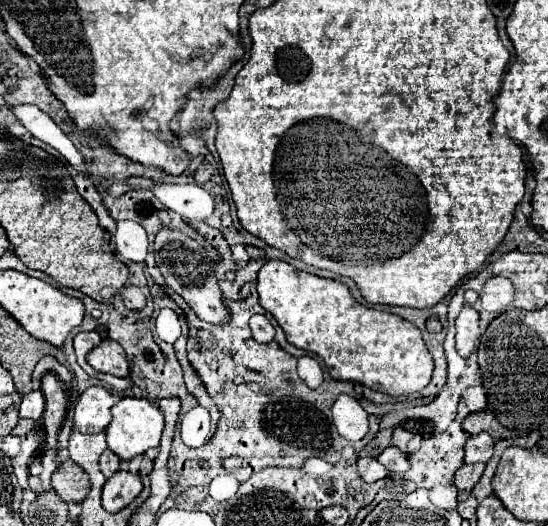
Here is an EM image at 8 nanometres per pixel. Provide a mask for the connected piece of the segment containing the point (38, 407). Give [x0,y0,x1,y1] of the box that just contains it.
[19,392,45,420]

